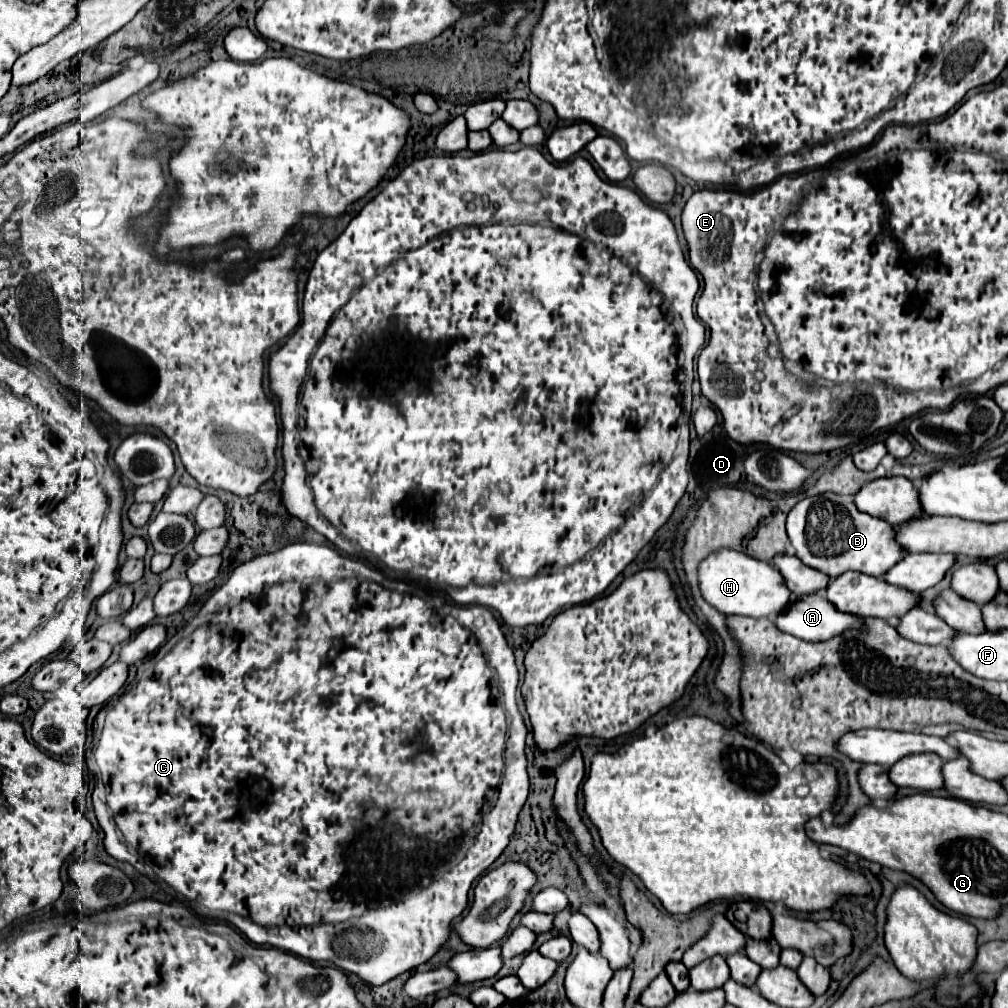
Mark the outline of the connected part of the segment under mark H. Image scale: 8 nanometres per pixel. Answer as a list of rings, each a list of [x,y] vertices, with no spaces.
[[[718,549],[708,553],[698,563],[698,587],[712,607],[722,615],[748,615],[748,617],[768,617],[780,613],[790,603],[790,591],[784,577],[766,561],[754,559],[736,549]]]

